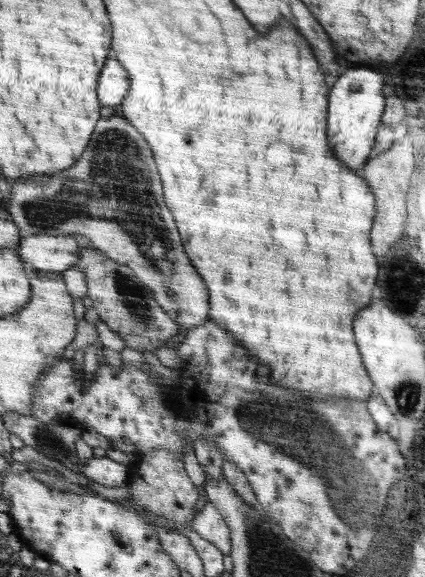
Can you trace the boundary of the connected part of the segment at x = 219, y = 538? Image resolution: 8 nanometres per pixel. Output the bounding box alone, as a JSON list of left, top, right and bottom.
[191,501,232,555]

